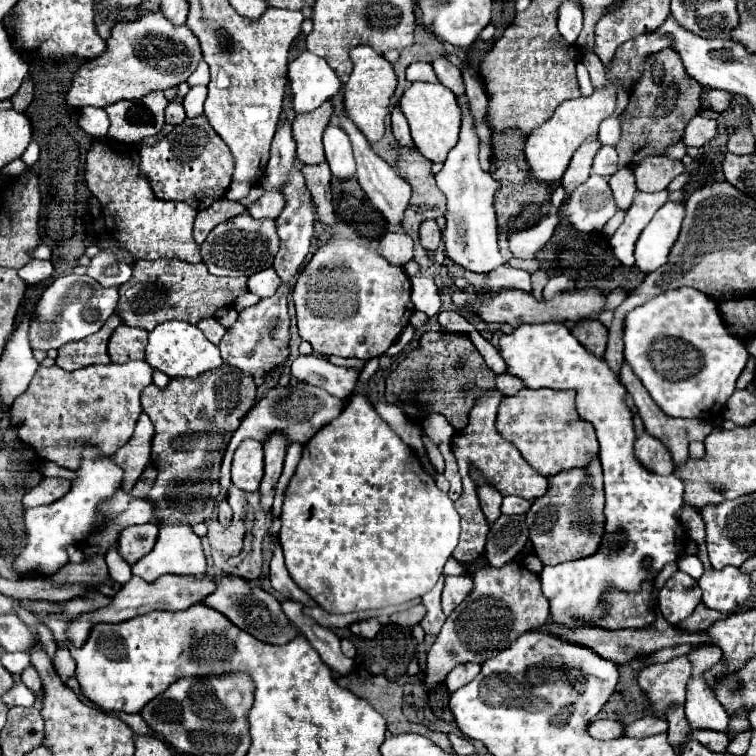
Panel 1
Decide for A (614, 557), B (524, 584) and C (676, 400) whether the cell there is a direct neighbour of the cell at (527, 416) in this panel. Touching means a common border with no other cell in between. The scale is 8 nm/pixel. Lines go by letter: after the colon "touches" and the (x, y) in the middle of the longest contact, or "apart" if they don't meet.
A: touches (576, 409)
B: apart
C: apart

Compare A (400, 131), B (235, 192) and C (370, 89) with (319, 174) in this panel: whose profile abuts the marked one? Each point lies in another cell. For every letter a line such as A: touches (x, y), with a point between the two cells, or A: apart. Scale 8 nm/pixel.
A: apart
B: apart
C: apart

